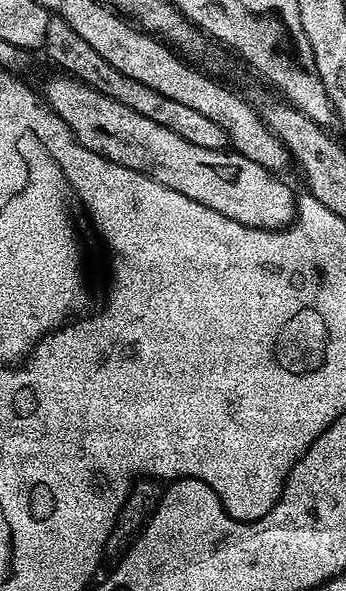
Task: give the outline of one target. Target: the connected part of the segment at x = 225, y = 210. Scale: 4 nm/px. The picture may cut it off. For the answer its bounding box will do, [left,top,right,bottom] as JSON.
[42,75,297,229]

